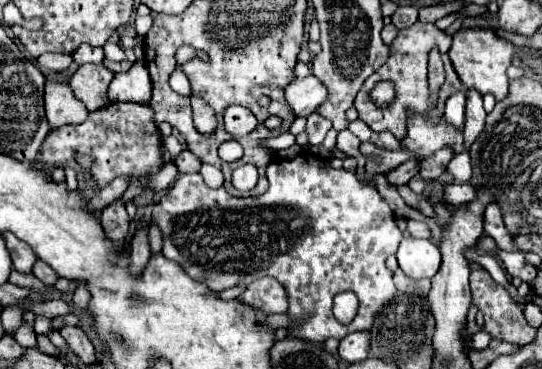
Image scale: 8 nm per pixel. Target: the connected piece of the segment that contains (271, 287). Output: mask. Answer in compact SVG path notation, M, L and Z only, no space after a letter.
M262 277L246 287L238 301L252 305L264 313L284 313L286 311L286 291L276 279Z

